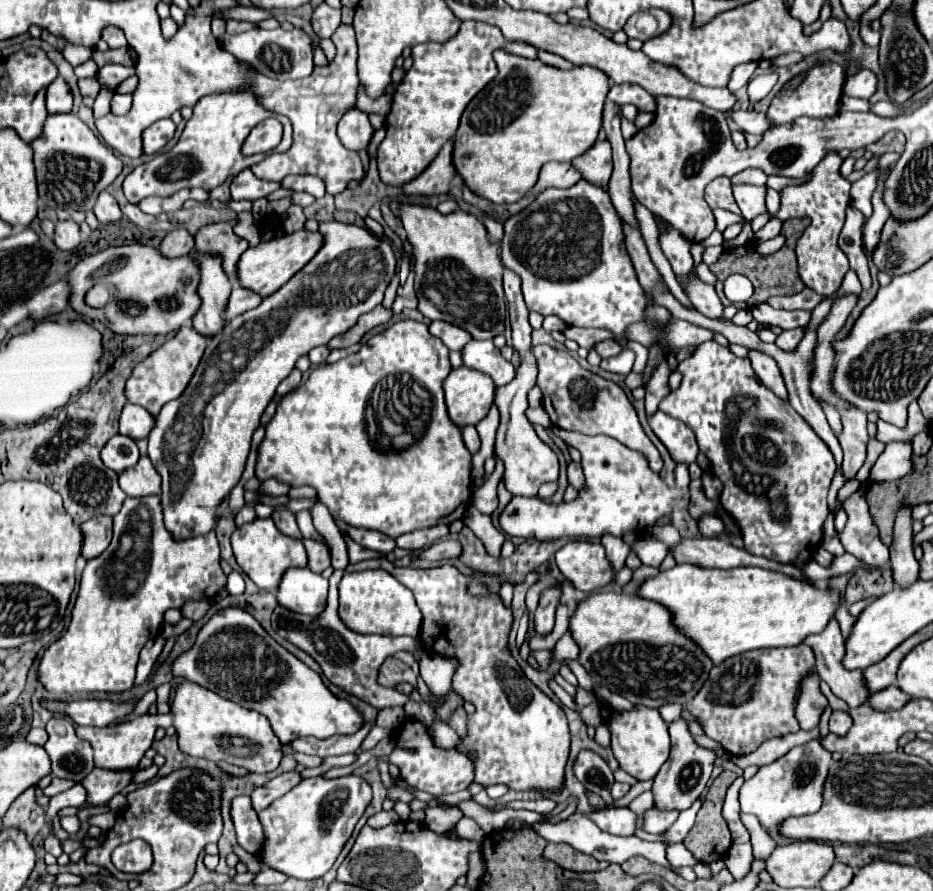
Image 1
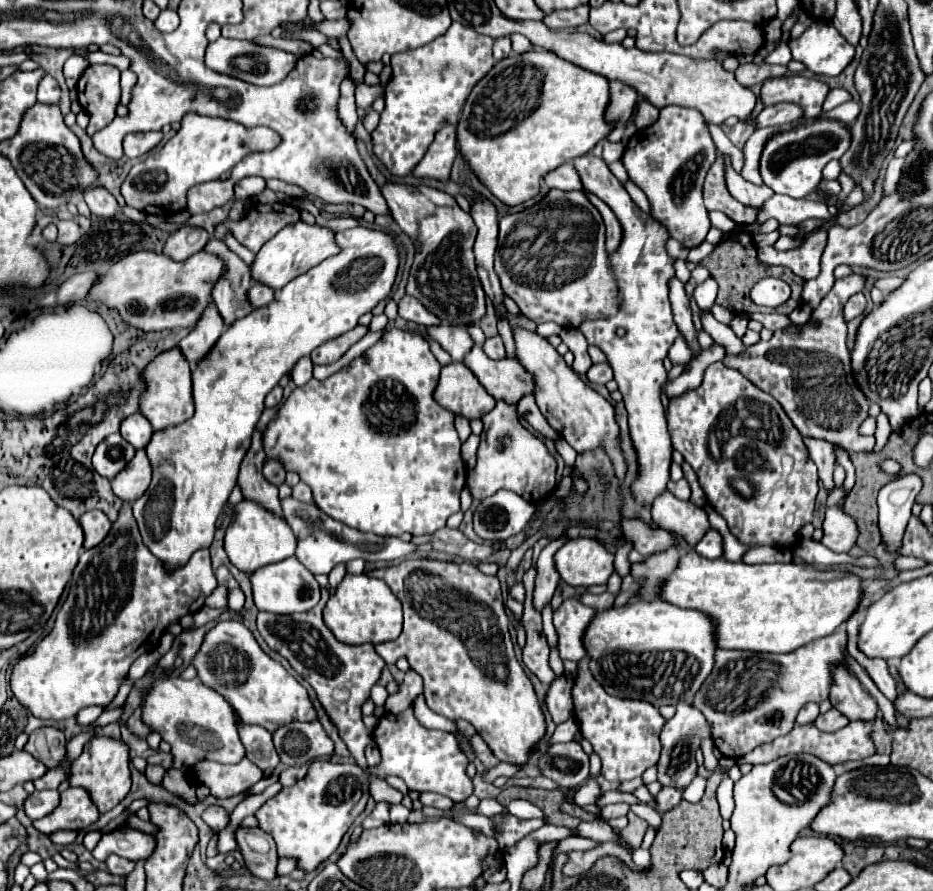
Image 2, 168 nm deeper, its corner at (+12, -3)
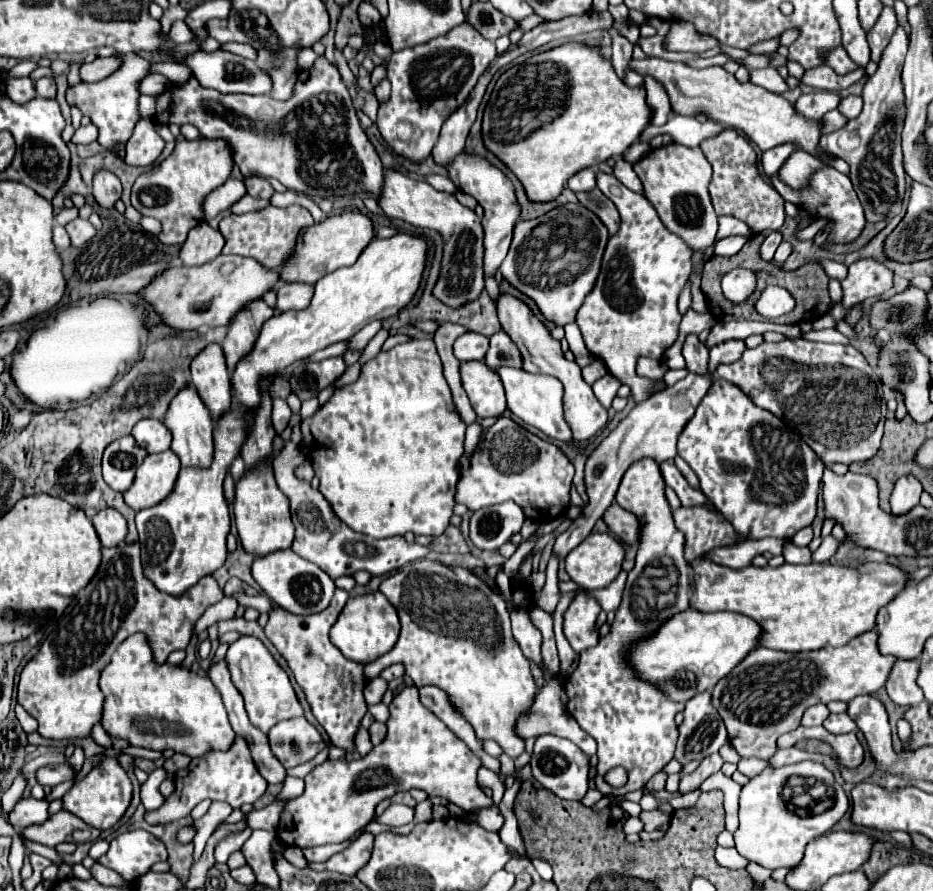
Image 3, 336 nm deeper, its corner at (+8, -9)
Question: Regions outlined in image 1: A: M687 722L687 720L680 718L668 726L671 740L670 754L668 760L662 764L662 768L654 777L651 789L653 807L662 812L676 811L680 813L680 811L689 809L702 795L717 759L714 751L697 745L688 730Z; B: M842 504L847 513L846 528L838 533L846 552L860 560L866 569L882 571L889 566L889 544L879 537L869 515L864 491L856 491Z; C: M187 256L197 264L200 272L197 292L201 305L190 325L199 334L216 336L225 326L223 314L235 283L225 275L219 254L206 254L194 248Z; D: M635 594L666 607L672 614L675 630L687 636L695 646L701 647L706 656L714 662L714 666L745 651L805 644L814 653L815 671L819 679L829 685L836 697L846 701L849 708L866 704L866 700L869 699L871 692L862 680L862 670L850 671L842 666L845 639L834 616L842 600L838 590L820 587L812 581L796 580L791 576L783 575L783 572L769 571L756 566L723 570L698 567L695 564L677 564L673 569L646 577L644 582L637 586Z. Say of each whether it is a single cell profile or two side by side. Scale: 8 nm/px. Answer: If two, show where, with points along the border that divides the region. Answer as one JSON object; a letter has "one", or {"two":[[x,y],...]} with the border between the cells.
{"A":"one","B":"one","C":"one","D":{"two":[[833,615],[822,630],[810,634],[801,643]]}}

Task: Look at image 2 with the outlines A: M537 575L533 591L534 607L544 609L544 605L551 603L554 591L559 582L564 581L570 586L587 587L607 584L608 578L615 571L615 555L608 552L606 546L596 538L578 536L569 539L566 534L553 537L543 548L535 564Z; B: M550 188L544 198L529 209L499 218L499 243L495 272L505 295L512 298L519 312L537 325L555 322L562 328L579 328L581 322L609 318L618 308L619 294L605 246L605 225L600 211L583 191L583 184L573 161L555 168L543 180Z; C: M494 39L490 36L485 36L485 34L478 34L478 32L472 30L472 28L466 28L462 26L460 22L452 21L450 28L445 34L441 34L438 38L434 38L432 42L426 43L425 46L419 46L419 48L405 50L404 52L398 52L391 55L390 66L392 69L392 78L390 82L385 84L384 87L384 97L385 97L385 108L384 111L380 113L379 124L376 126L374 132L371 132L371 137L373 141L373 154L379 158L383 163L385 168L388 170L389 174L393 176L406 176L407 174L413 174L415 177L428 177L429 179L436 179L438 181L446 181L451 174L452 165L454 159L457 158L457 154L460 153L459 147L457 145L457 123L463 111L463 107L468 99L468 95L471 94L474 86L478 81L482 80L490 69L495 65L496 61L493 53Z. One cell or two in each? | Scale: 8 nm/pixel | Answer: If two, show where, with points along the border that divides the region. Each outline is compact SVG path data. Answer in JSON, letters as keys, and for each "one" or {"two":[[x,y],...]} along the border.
{"A":{"two":[[568,538],[553,555],[554,565],[561,580]]},"B":{"two":[[550,189],[566,190],[582,190]]},"C":{"two":[[456,123],[447,122],[435,133],[421,160],[411,173]]}}

